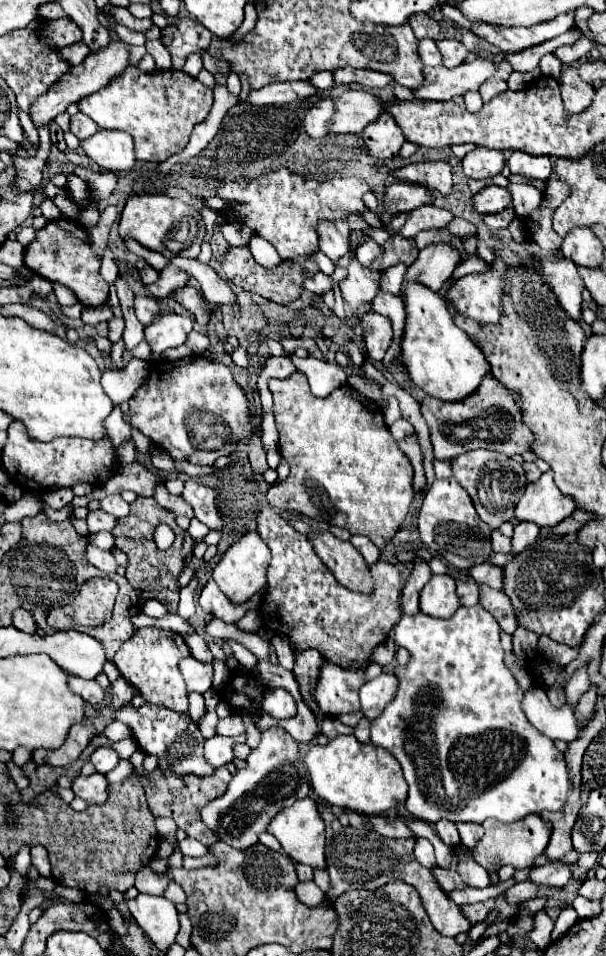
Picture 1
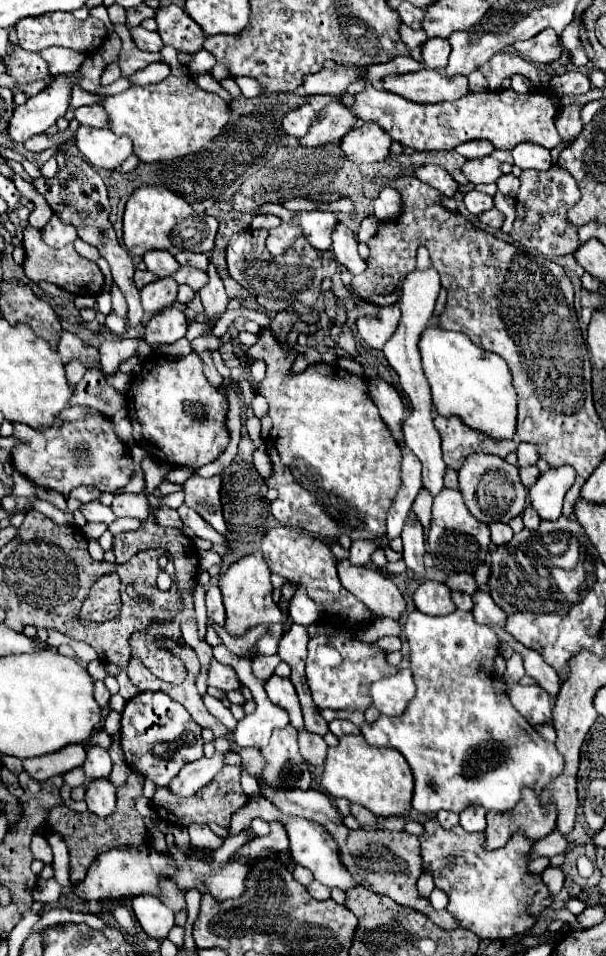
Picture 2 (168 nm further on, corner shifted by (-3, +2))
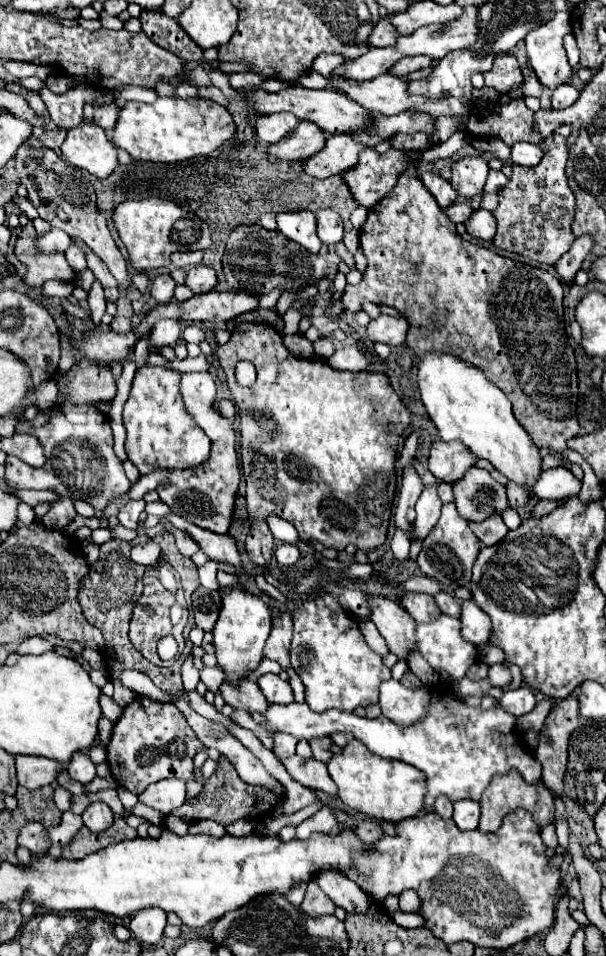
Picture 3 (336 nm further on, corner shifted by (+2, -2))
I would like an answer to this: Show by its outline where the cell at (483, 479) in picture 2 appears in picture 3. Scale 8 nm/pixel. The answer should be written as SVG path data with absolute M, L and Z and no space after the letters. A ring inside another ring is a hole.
M471 467L463 479L453 483L453 493L459 515L469 521L483 521L507 507L505 487L479 467Z

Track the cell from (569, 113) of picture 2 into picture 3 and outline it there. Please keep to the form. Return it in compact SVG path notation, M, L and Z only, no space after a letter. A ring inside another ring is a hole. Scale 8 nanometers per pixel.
M555 135L537 167L513 165L513 175L497 193L499 205L497 211L493 211L493 217L497 221L493 245L497 249L521 255L543 265L555 265L557 259L569 251L575 239L571 231L571 223L575 217L575 195L569 189L565 177L567 149L569 147L565 143L565 137Z

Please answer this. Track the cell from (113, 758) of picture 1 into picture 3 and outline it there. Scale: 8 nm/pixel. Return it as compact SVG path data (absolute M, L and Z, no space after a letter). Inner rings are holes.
M79 751L79 753L73 753L71 761L67 763L67 771L71 775L71 779L79 781L79 783L89 783L93 777L95 777L95 765L91 763L89 755Z

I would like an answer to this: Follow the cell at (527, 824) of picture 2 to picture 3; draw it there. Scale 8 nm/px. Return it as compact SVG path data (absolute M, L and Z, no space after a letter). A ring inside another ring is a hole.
M507 771L505 775L497 775L497 779L493 779L493 783L489 783L485 795L481 797L481 821L479 821L479 829L485 833L495 833L501 825L503 815L515 811L517 807L525 807L535 823L539 827L545 827L549 823L555 821L555 805L553 805L553 795L551 791L541 783L525 783L525 779L521 777L519 771Z

